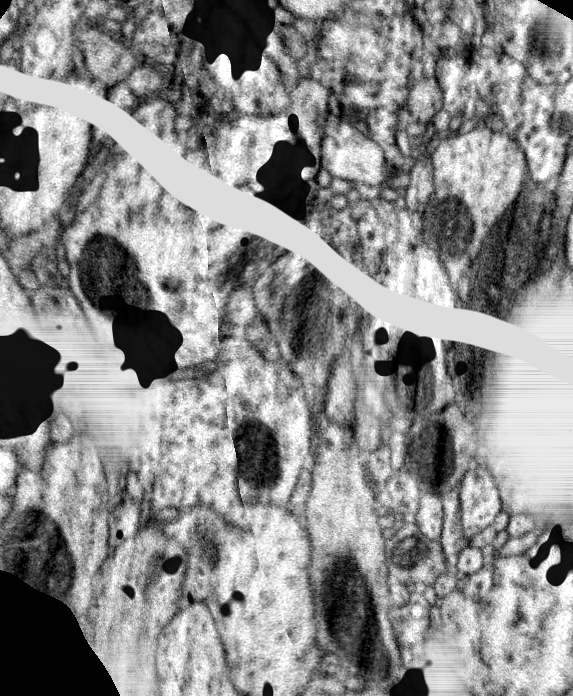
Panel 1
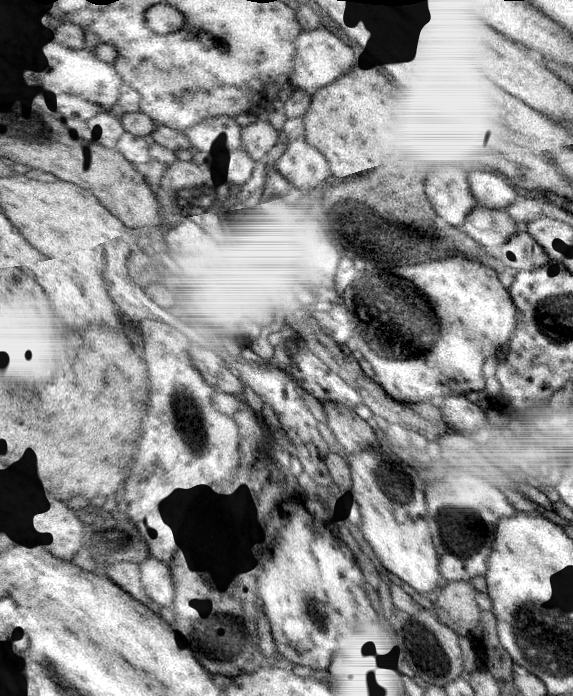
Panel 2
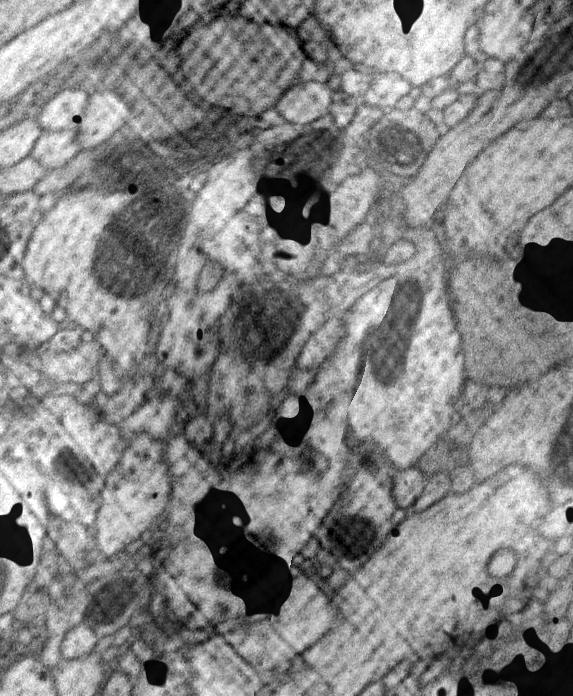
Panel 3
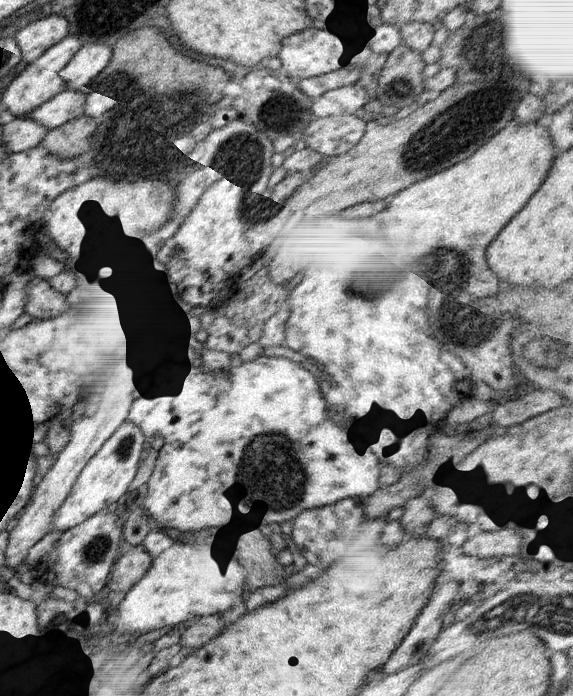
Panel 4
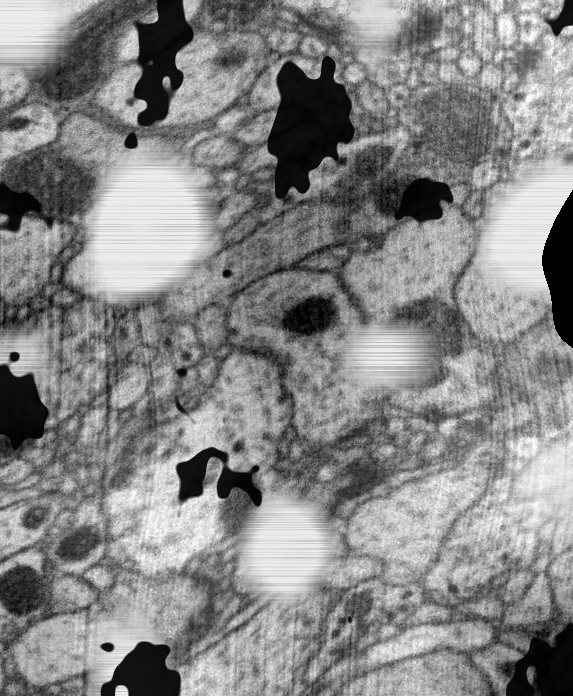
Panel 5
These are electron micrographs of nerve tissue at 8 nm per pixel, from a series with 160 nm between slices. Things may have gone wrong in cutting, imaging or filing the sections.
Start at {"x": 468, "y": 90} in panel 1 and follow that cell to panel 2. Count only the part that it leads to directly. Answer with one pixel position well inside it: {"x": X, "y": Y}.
{"x": 558, "y": 318}

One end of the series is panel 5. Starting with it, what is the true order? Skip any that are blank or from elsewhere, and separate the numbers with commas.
5, 4, 1, 3, 2

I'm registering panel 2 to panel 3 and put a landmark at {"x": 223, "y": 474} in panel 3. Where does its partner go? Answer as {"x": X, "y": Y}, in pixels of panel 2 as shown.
{"x": 324, "y": 499}

